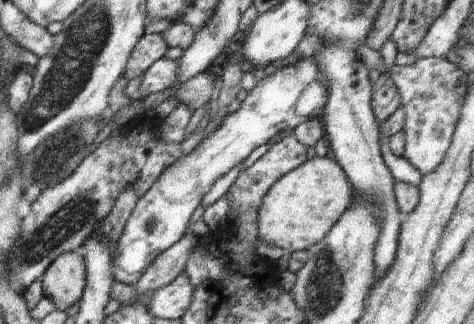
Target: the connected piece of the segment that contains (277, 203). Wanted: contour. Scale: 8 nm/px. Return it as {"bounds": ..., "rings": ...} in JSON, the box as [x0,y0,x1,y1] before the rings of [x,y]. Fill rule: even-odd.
{"bounds":[257,155,353,253],"rings":[[[331,155],[306,160],[303,165],[281,177],[263,199],[257,211],[259,240],[273,247],[287,249],[289,253],[307,250],[327,237],[331,227],[347,211],[353,195],[352,183]]]}

